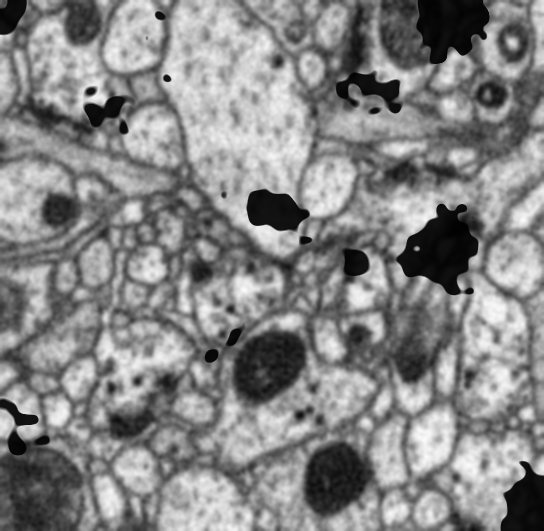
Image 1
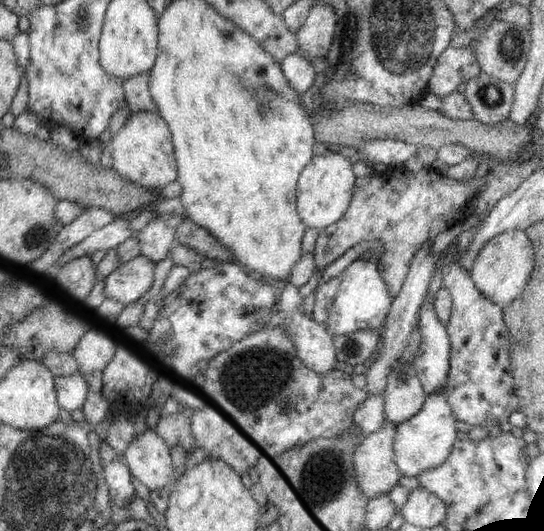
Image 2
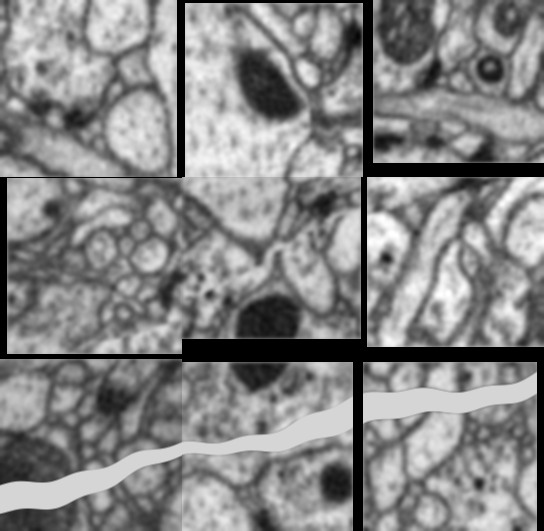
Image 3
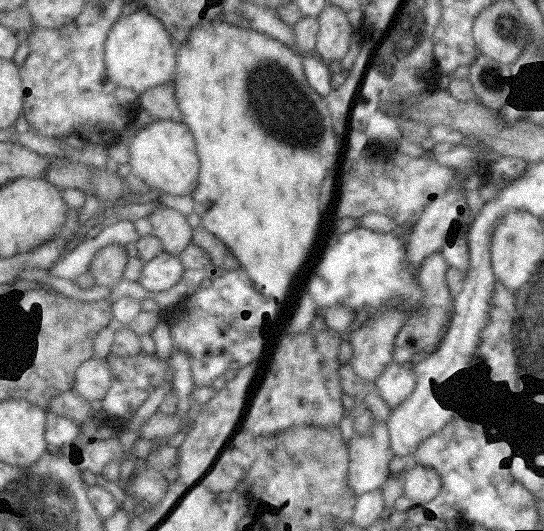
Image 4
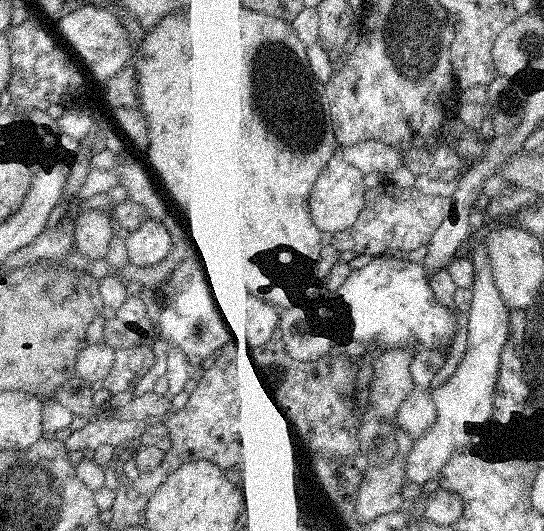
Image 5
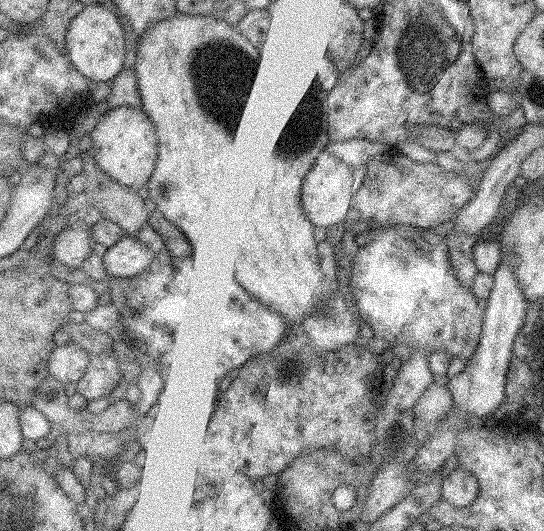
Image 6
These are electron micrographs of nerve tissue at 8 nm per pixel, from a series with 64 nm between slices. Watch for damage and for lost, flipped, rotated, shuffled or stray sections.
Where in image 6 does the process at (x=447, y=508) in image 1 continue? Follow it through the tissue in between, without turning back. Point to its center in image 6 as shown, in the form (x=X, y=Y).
(x=460, y=488)

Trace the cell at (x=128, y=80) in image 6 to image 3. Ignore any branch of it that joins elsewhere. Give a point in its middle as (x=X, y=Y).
(x=131, y=68)

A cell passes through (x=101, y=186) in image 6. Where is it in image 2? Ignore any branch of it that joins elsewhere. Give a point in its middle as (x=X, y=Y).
(x=157, y=241)

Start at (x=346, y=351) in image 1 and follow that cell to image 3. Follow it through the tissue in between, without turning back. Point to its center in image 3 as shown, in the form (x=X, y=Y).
(x=308, y=274)

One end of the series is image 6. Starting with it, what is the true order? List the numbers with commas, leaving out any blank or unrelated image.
6, 5, 4, 3, 2, 1

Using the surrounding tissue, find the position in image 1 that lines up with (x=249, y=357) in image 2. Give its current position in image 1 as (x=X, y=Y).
(x=260, y=347)

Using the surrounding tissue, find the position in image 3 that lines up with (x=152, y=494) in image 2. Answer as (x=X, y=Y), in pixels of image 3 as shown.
(x=143, y=504)

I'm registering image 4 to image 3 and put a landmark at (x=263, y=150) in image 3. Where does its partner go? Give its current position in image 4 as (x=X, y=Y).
(x=287, y=176)

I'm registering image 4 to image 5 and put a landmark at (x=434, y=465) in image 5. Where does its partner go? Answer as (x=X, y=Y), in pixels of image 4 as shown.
(x=413, y=439)

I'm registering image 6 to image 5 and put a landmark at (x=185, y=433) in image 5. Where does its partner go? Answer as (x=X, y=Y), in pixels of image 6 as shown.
(x=207, y=464)

